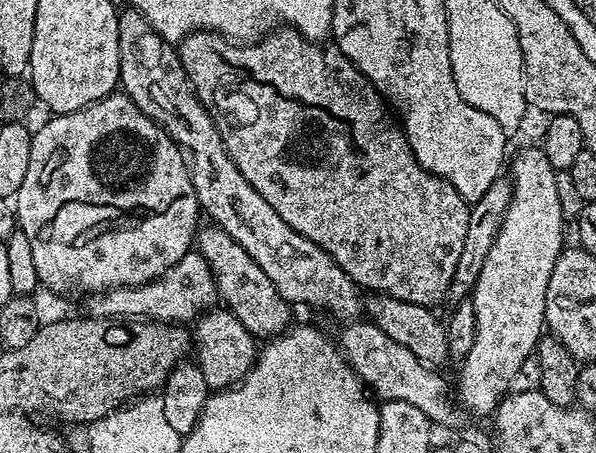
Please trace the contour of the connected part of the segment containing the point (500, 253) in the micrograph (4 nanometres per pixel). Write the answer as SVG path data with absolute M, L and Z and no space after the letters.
M543 148L524 149L516 158L511 158L512 198L506 207L505 218L502 219L501 229L494 239L493 247L478 275L476 286L472 289L470 300L474 307L476 330L474 331L474 347L464 358L460 369L460 382L455 382L454 389L458 401L465 410L468 409L478 416L484 417L495 414L500 406L500 400L507 397L510 379L514 379L518 367L523 361L533 356L536 344L545 336L544 312L546 311L546 287L550 283L550 271L554 271L554 263L565 248L564 224L566 218L562 211L562 203L558 203L557 170L546 159Z

